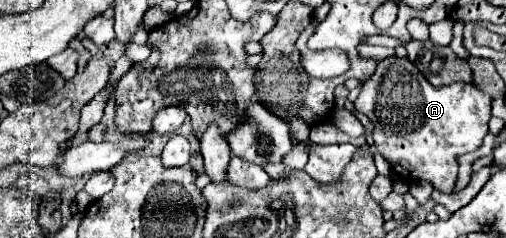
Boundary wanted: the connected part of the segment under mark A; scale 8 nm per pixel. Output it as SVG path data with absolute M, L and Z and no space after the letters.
M384 58L378 62L378 72L360 88L356 98L356 110L366 114L374 124L374 144L378 152L390 162L392 172L404 180L426 180L440 192L450 192L458 176L458 158L466 152L474 152L482 146L488 134L490 120L490 96L484 94L474 84L454 82L446 88L434 88L418 72L418 68L408 58Z

